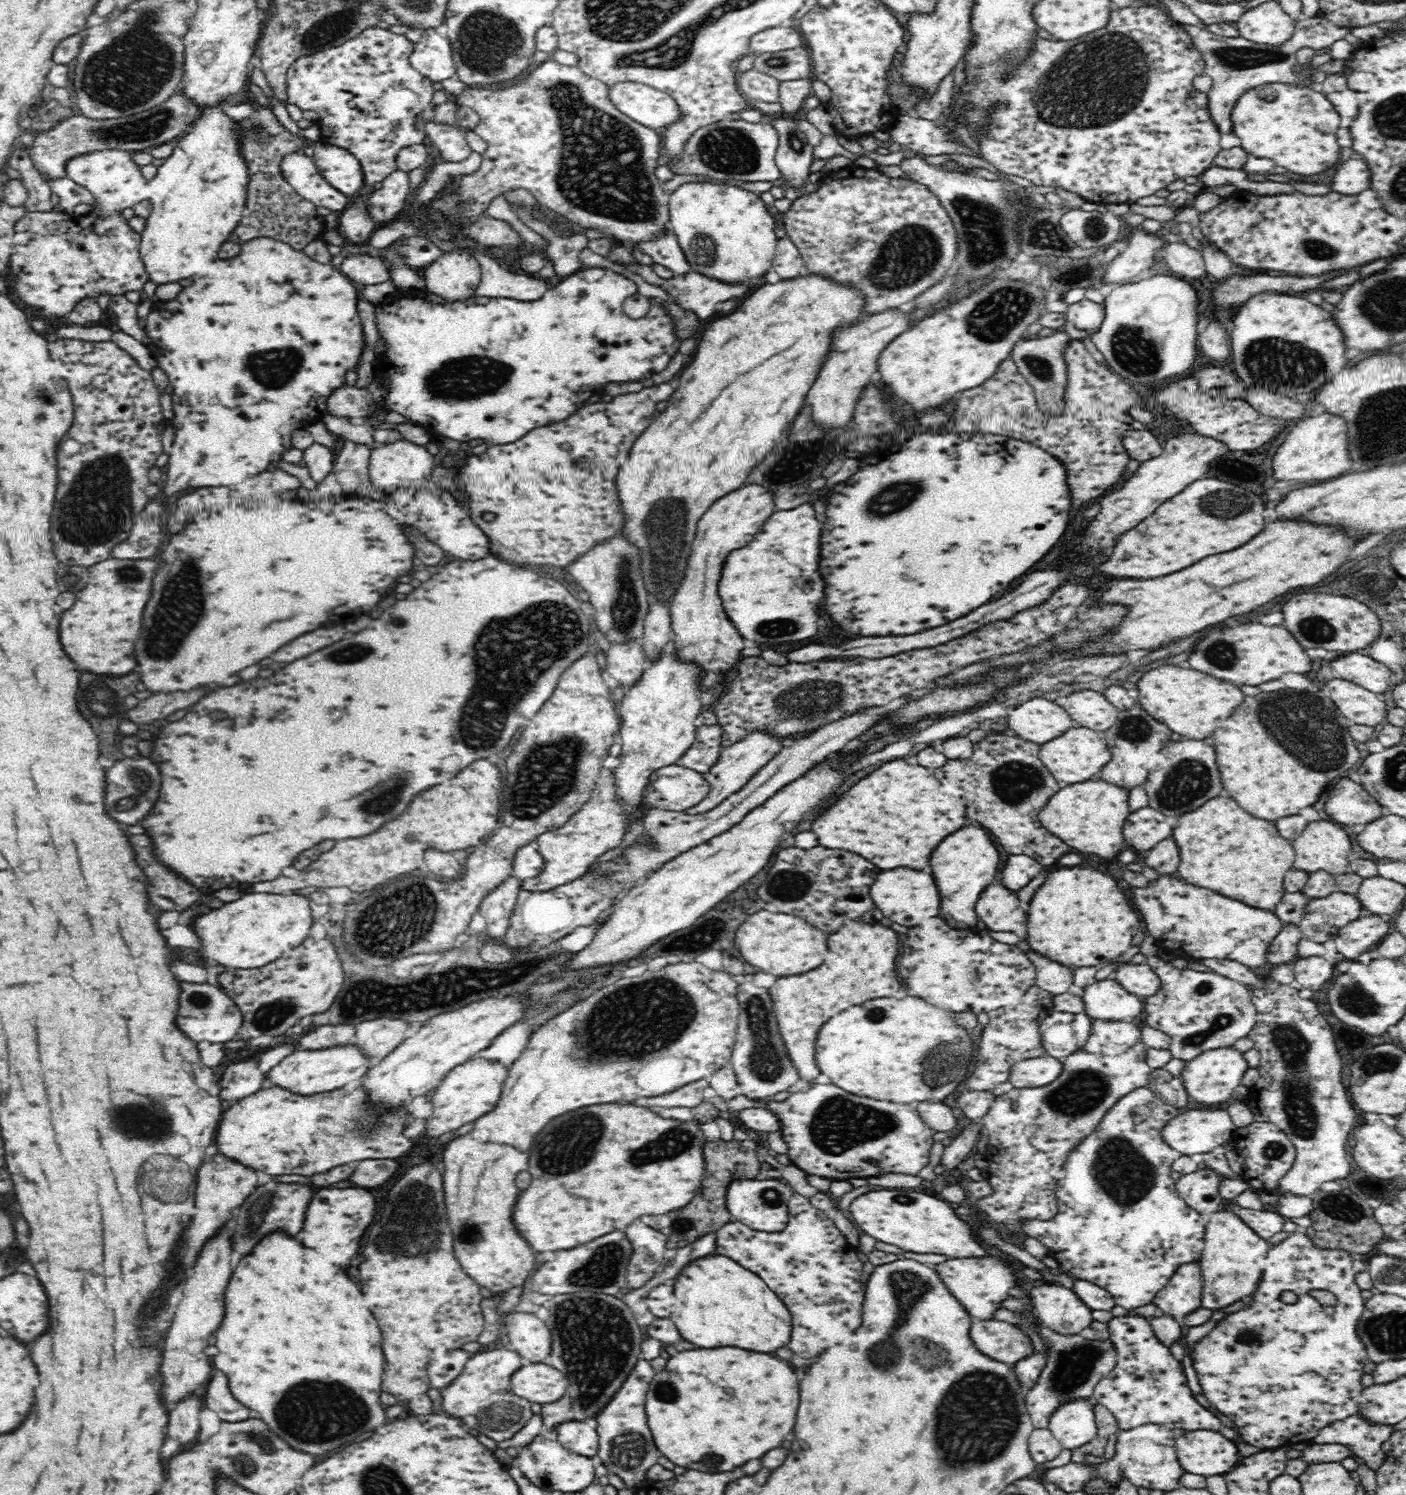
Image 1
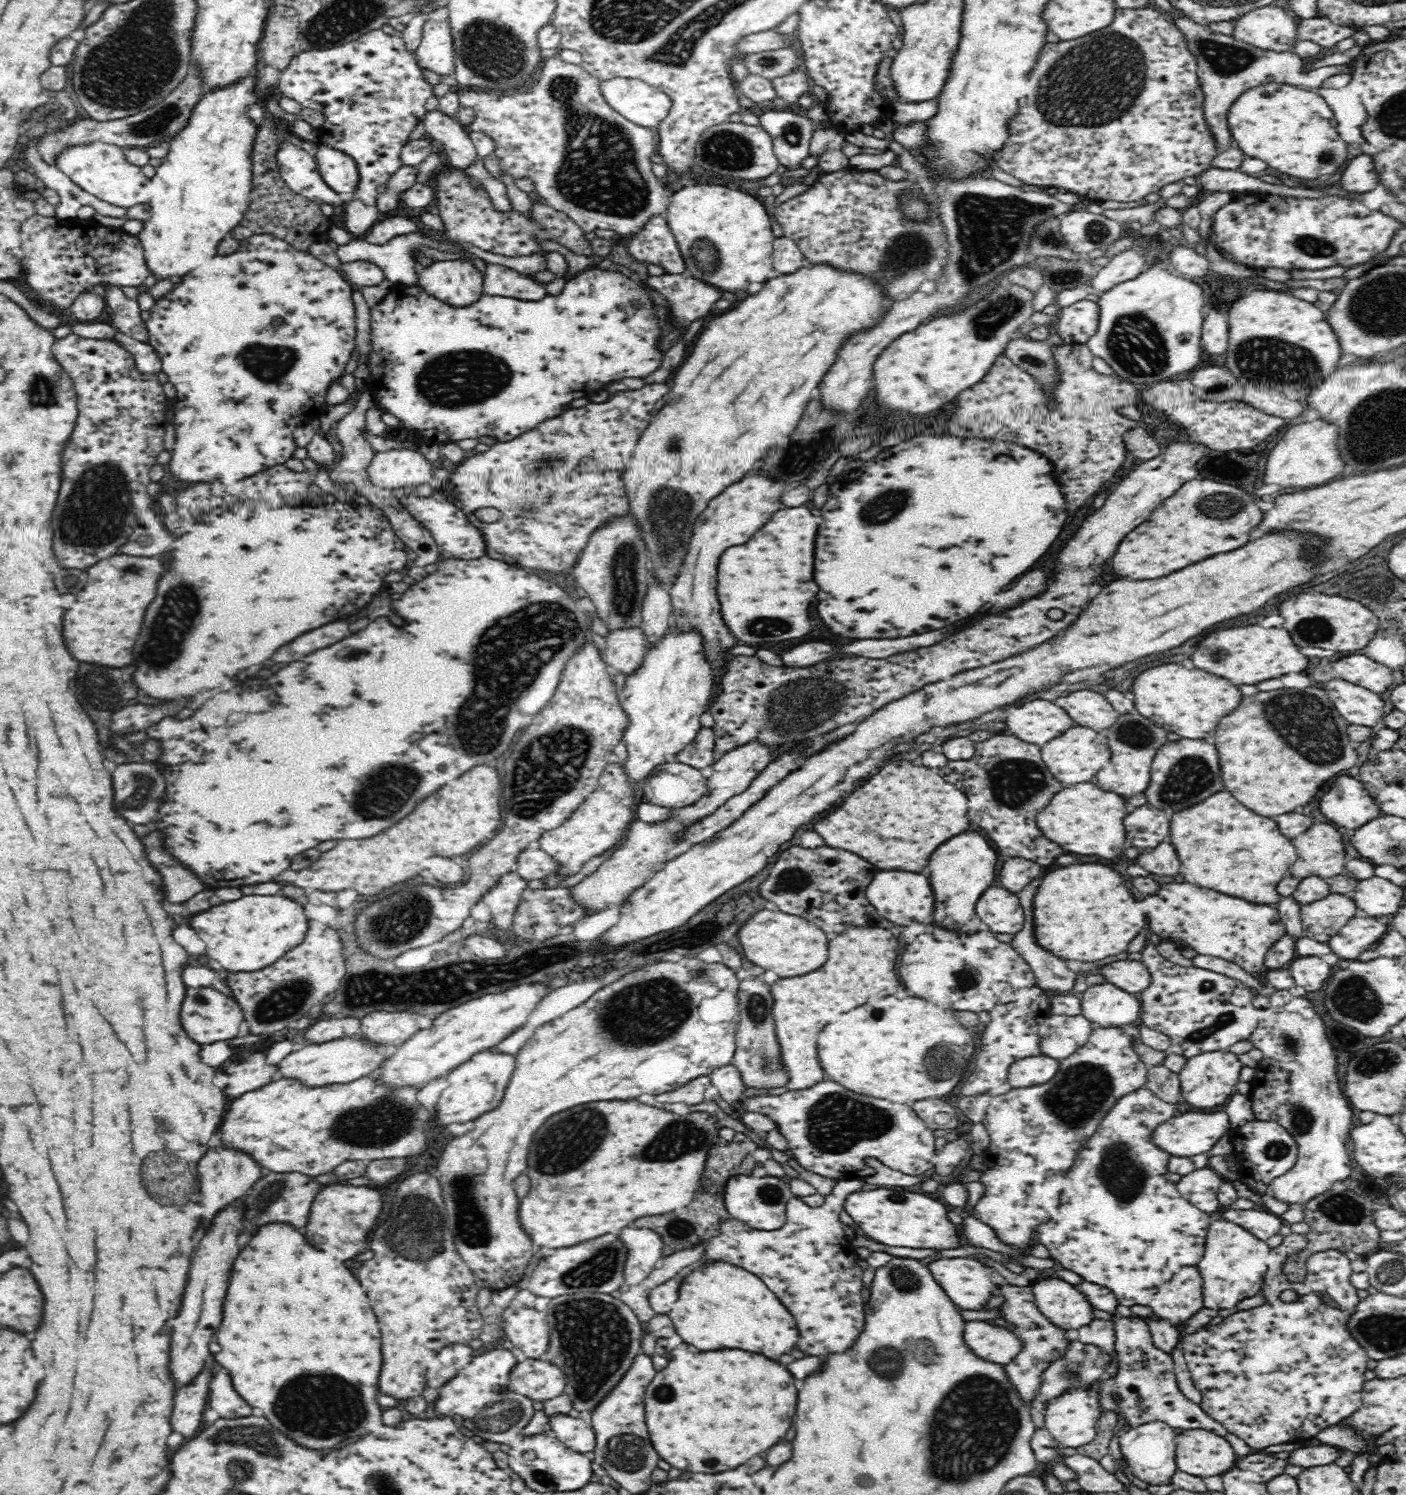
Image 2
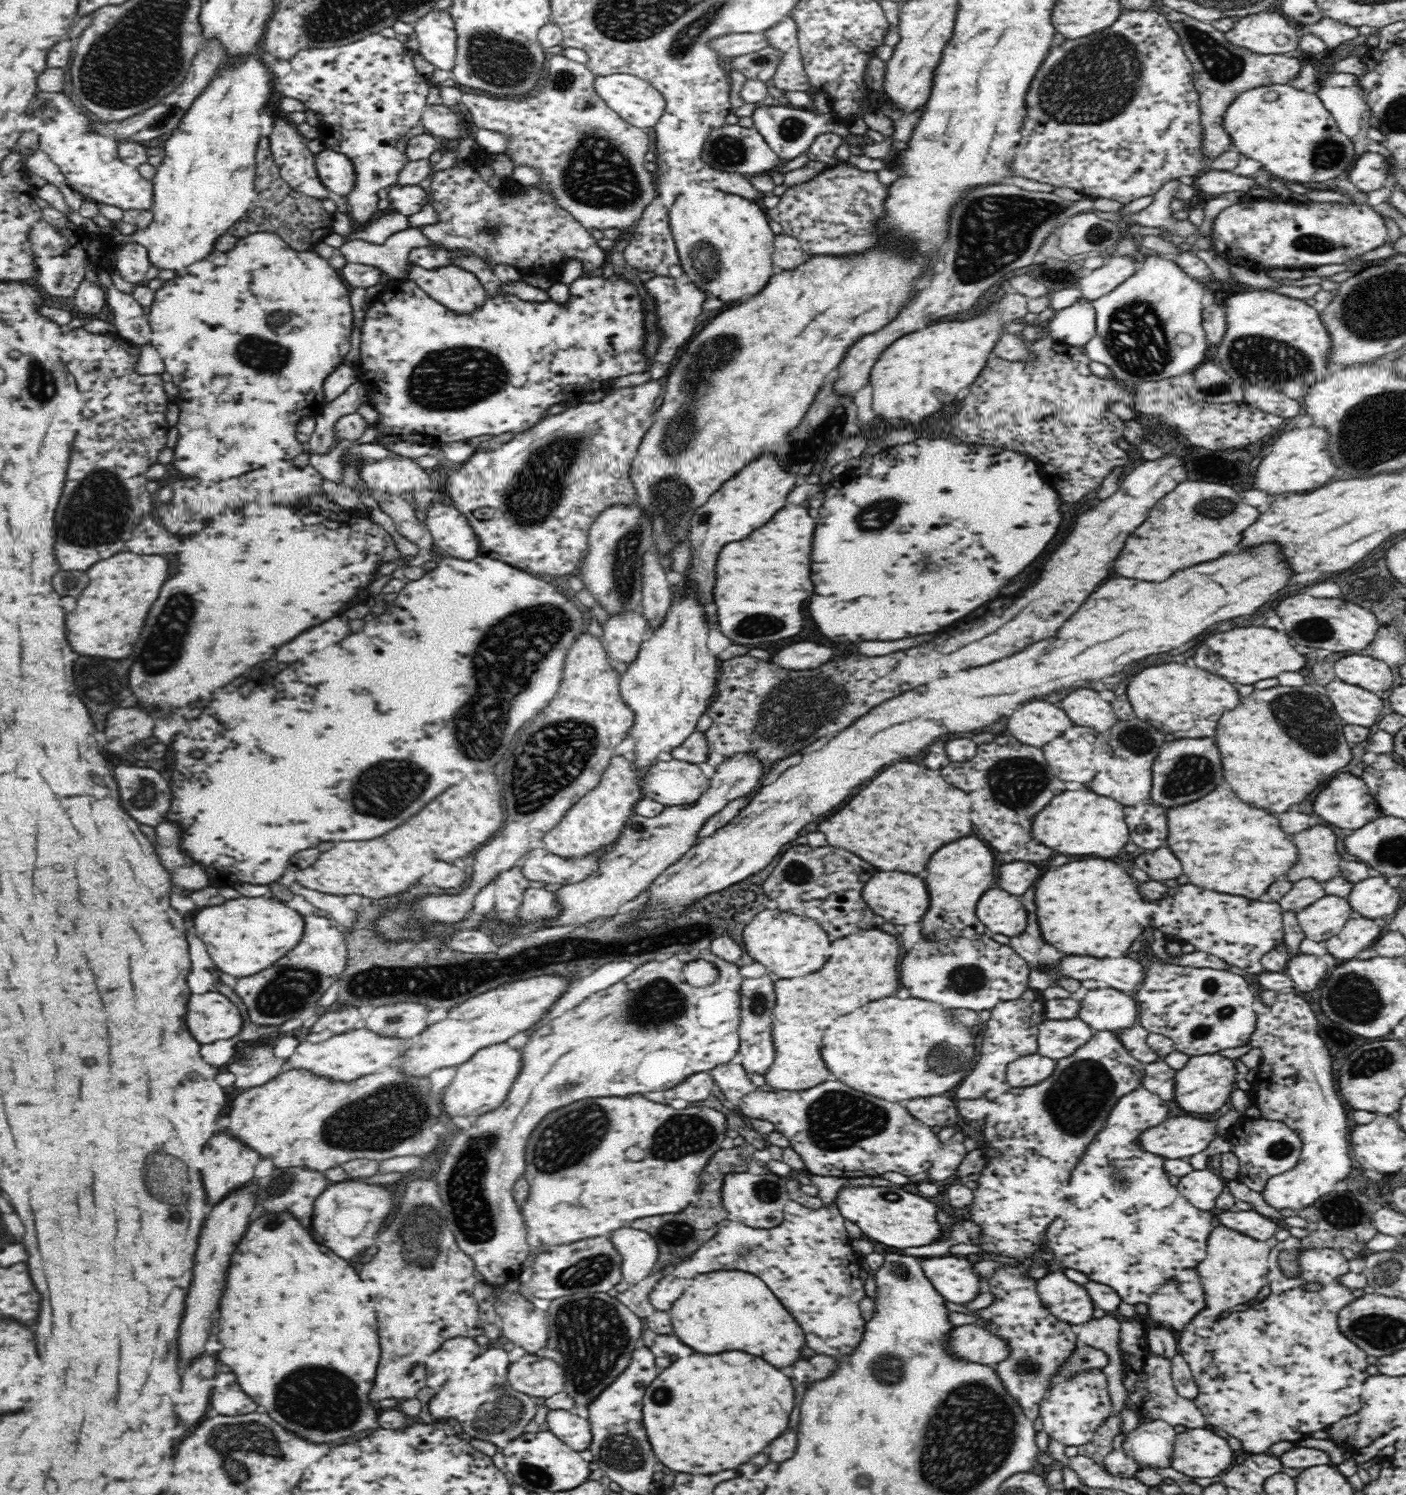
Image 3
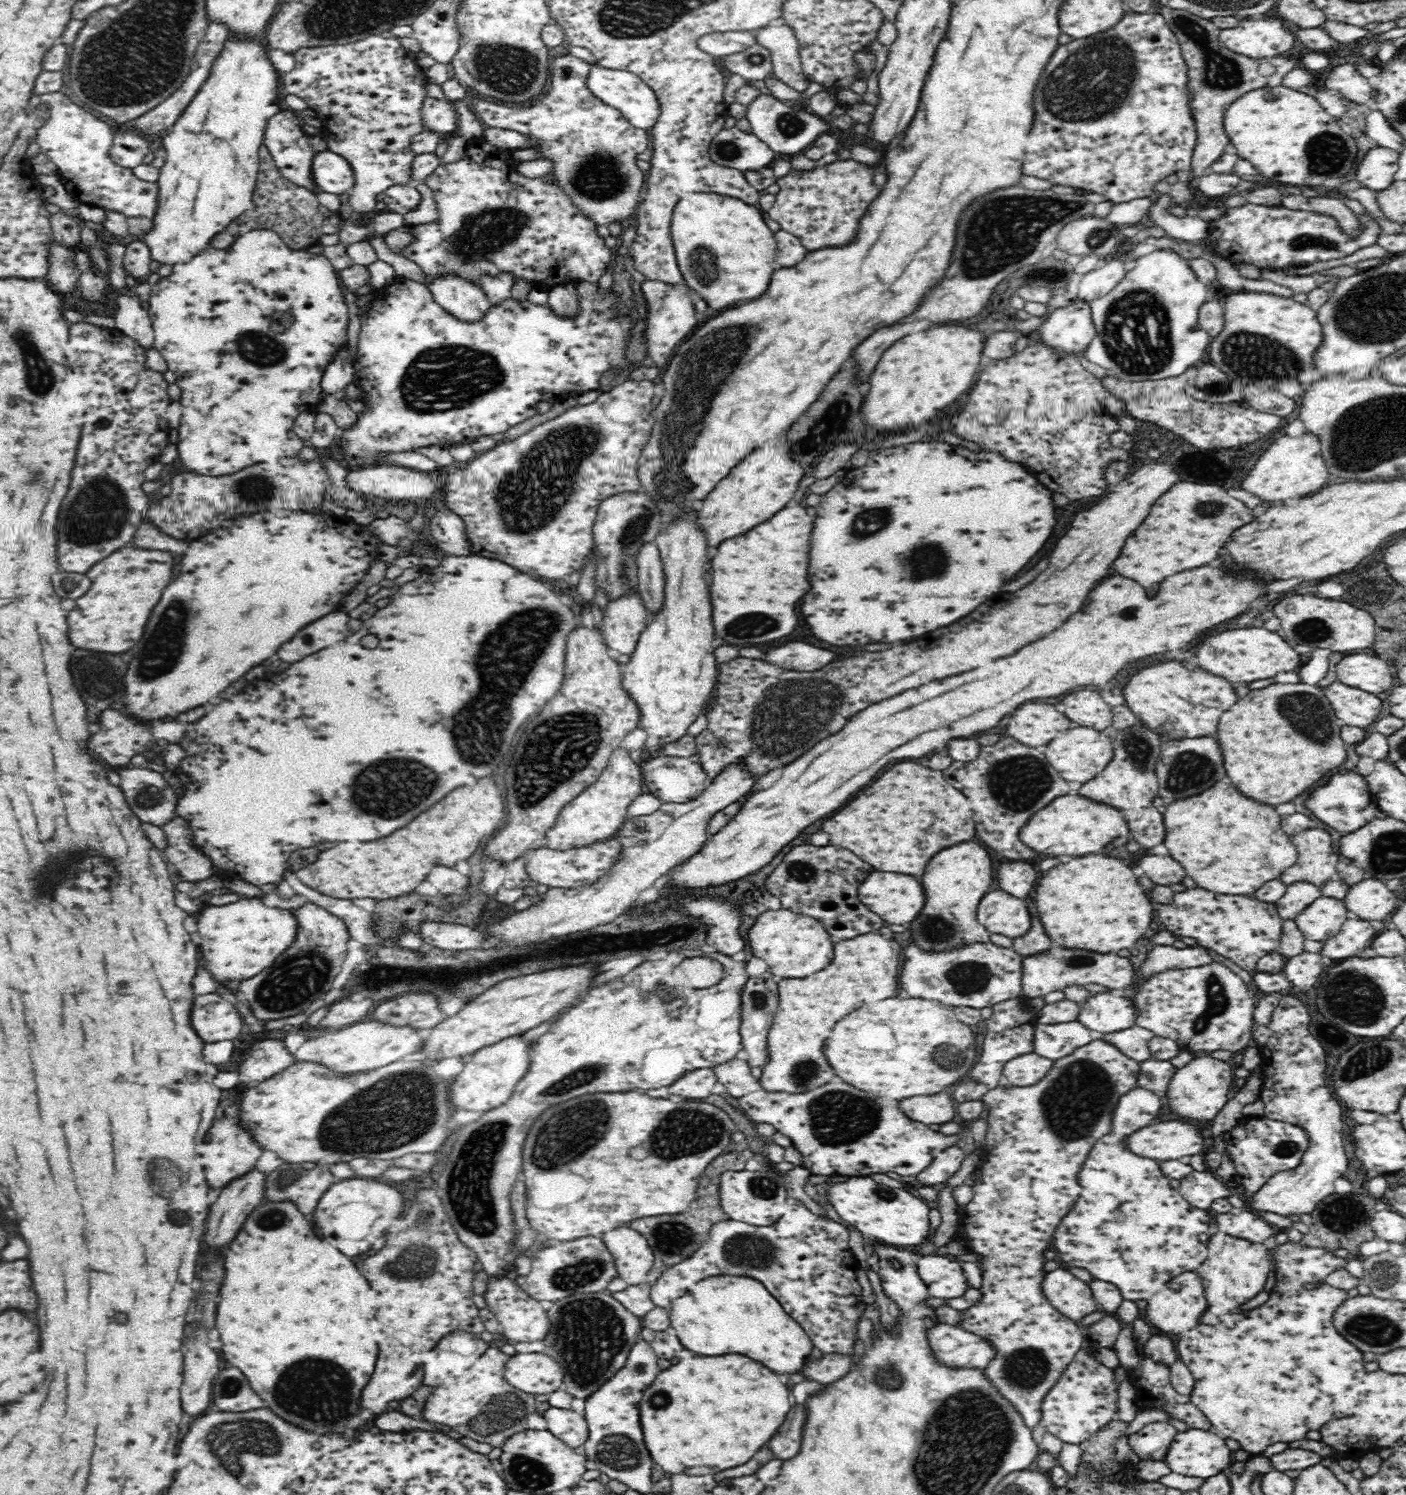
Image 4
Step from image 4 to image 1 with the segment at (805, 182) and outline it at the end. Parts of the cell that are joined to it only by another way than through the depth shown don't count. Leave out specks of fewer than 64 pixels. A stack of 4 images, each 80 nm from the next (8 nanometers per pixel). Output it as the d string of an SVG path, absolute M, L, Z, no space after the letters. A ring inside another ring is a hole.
M854 164L842 167L840 170L831 171L824 175L818 183L818 188L807 195L803 195L794 199L788 210L780 212L784 228L788 238L797 246L800 255L804 260L804 265L809 273L814 275L824 275L830 277L838 283L850 283L856 288L860 288L865 296L865 310L869 315L884 312L886 308L899 308L901 306L911 305L918 294L922 294L926 288L930 288L932 284L939 283L938 280L948 273L954 258L956 258L956 250L958 250L958 242L956 242L956 231L952 227L952 219L948 218L948 214L944 212L944 207L940 204L941 195L937 195L926 187L926 183L916 182L906 176L900 178L886 177L877 168L864 169Z

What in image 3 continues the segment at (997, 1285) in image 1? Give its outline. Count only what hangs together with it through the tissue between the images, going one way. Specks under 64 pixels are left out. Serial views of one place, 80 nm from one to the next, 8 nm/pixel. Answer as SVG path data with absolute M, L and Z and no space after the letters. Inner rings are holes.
M951 1254L920 1259L922 1272L948 1302L963 1303L972 1300L985 1288L972 1265L962 1256Z

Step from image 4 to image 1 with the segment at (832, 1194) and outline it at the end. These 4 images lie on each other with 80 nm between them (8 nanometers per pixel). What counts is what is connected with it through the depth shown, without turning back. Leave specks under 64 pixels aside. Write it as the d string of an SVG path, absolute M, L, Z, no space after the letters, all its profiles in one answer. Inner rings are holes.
M905 1188L872 1189L849 1206L854 1222L877 1241L918 1254L944 1254L948 1258L984 1258L991 1253L976 1239L972 1224L958 1220L954 1209L940 1197Z

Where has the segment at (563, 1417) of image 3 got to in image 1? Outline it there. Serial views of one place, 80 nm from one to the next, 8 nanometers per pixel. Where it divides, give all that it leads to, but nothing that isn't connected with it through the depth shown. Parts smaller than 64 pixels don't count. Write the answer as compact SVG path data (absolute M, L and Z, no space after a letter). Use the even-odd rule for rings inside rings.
M562 1420L556 1424L557 1440L570 1452L592 1457L598 1450L598 1433L596 1422L592 1424L583 1420Z

